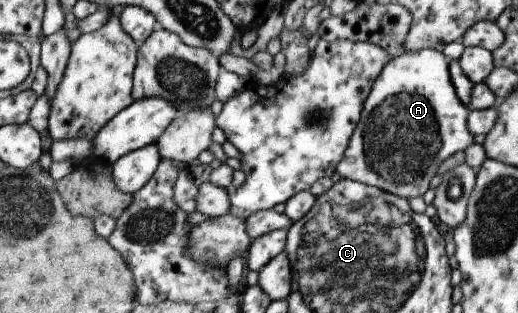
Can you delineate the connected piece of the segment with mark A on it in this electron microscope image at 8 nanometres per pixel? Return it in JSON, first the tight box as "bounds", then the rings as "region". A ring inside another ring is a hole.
{"bounds":[335,49,474,200],"region":[[[434,49],[404,51],[388,60],[373,82],[358,124],[336,165],[335,172],[340,178],[358,181],[410,200],[426,192],[428,182],[442,160],[473,142],[474,135],[470,134],[466,124],[469,110],[457,99],[448,63],[448,58]]]}

